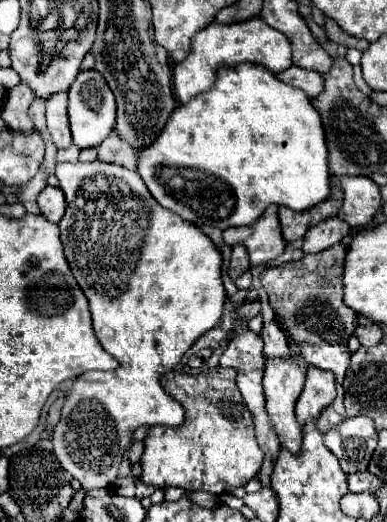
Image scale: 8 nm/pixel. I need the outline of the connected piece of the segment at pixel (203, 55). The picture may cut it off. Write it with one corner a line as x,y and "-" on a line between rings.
258,17
248,19
244,23
232,23
232,25
210,23
192,39
190,55
174,67
172,77
174,77
176,97
180,99
180,103
192,101
192,97
206,93
216,83
216,73
220,65
236,67
238,63
246,63
250,59
260,59
260,63
272,73
282,73
292,65
292,51
288,39
284,37
284,33
272,29

